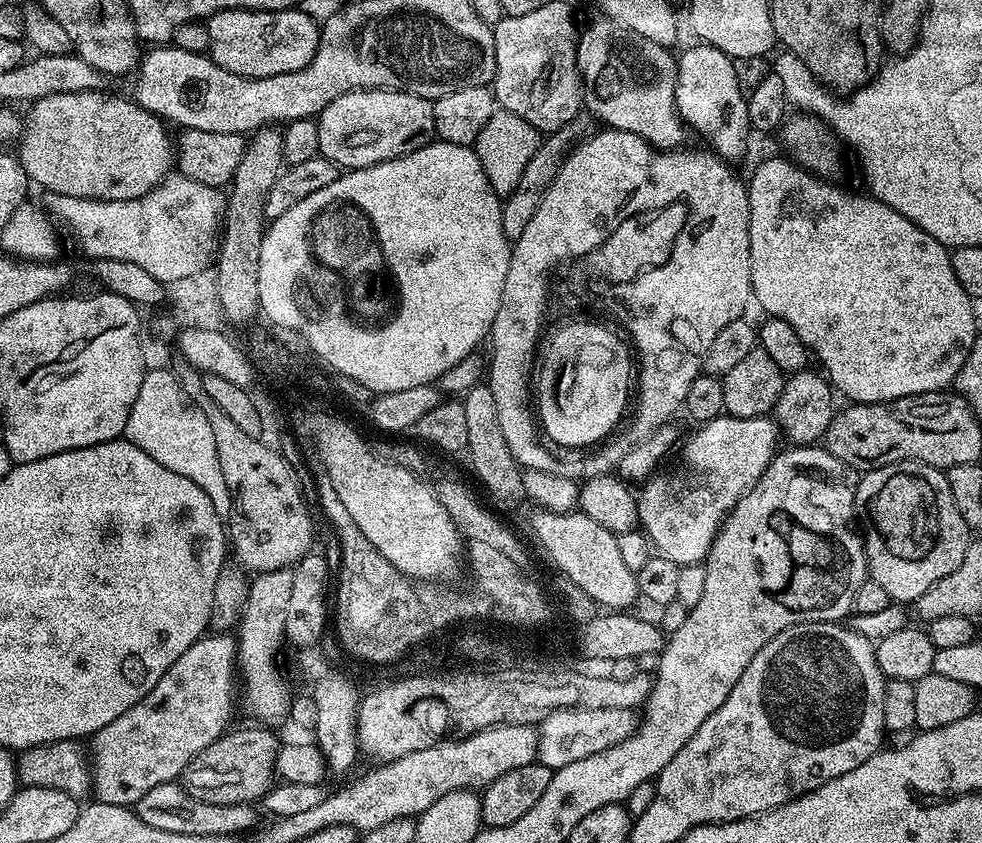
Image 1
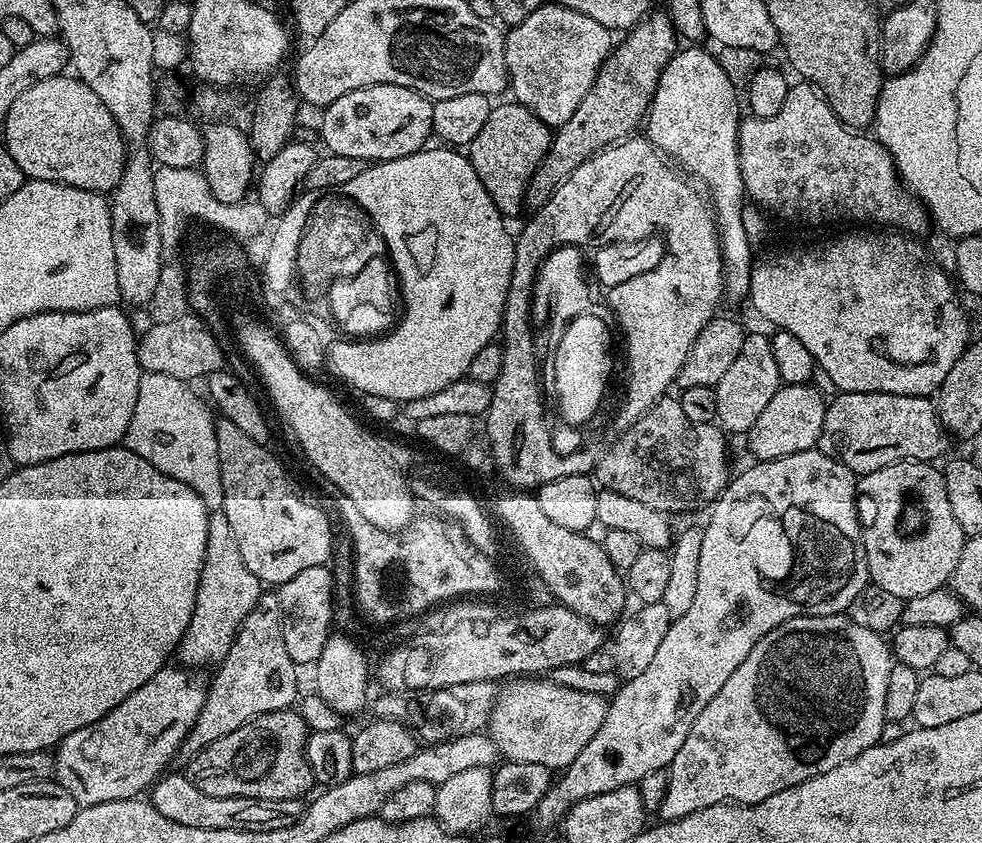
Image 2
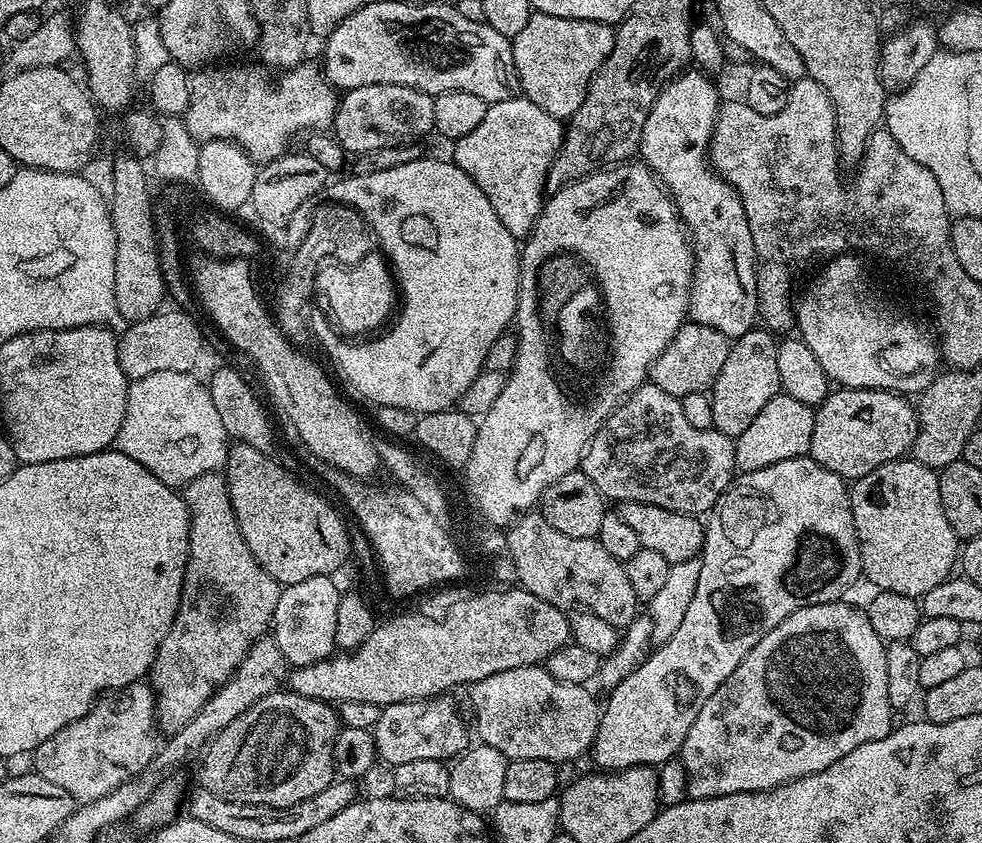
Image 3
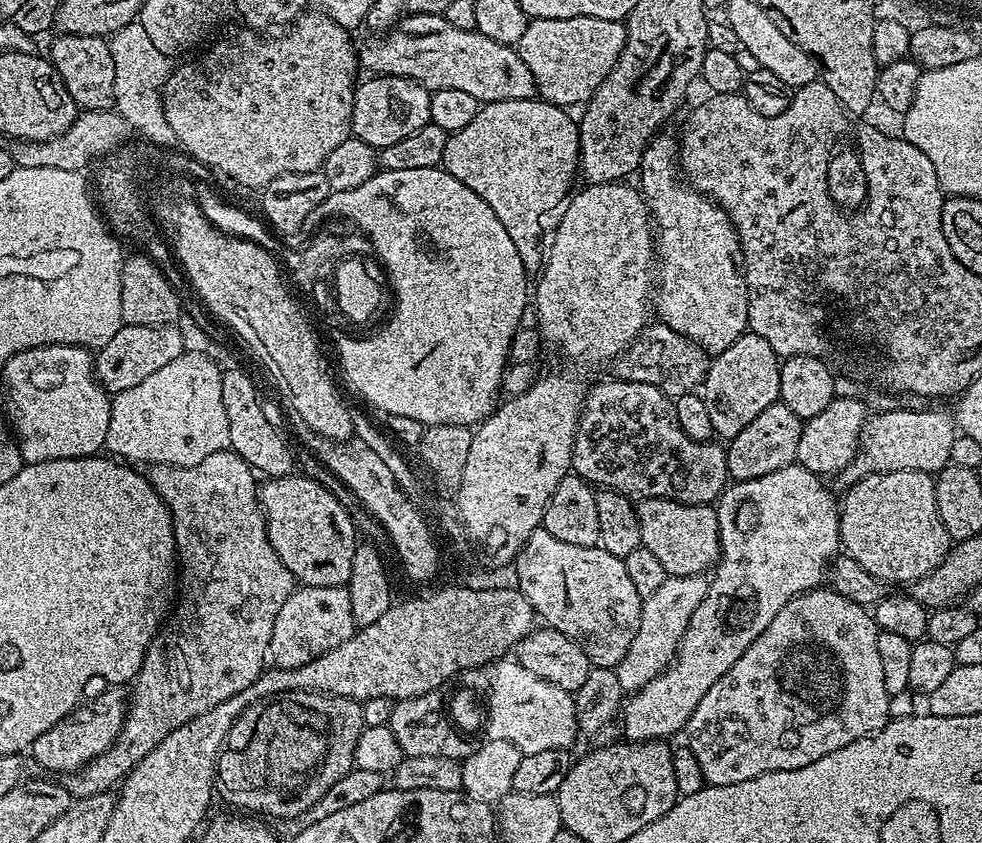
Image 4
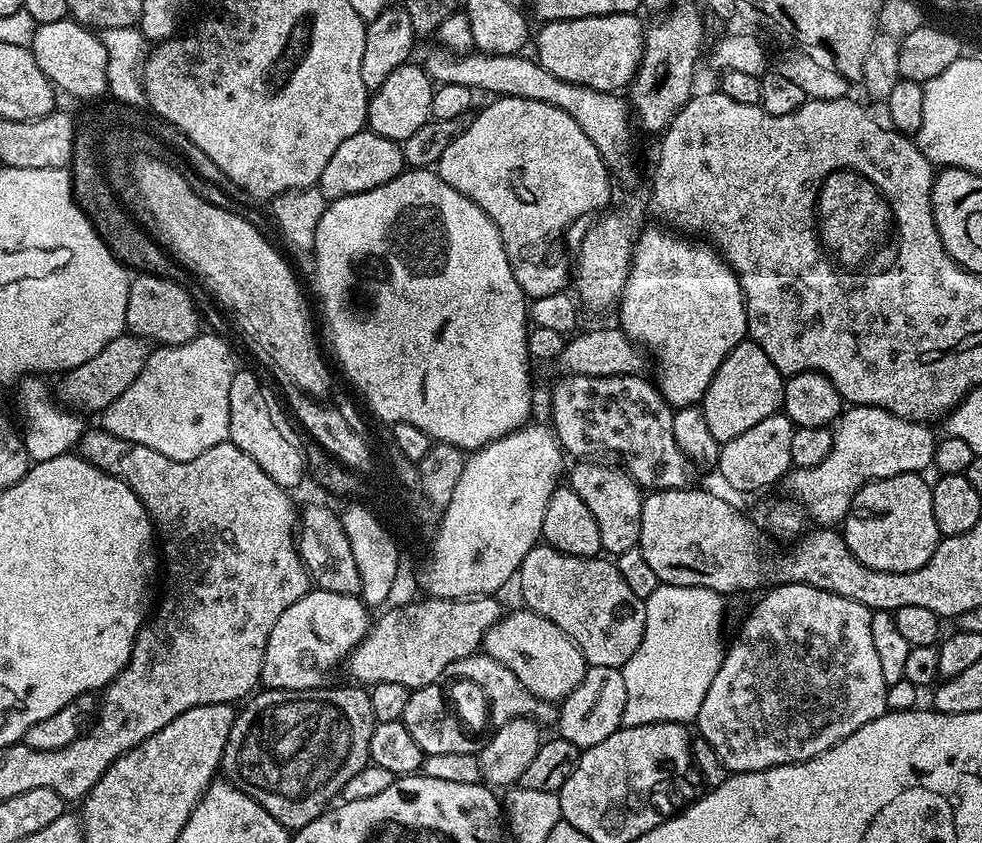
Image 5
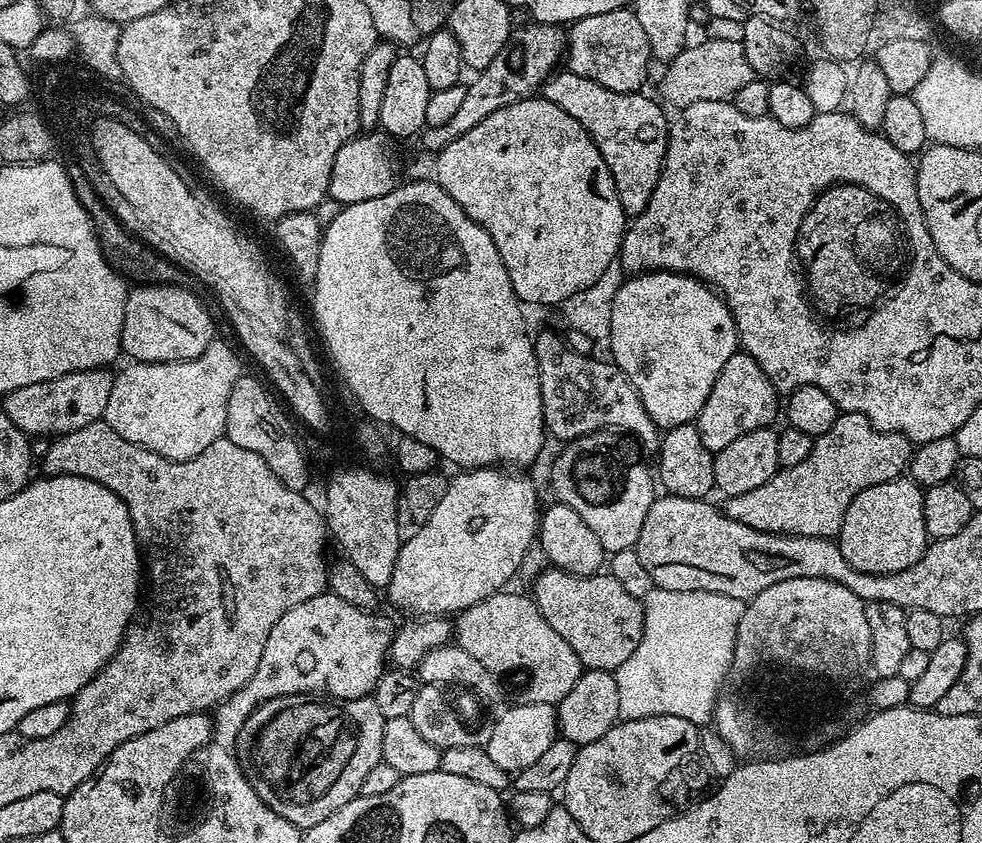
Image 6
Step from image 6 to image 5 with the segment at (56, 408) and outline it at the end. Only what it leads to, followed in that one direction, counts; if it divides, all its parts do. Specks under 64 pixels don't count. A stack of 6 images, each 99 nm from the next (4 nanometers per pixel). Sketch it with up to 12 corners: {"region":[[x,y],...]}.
{"region":[[114,338],[102,354],[63,373],[59,399],[103,413],[142,374],[149,345]]}

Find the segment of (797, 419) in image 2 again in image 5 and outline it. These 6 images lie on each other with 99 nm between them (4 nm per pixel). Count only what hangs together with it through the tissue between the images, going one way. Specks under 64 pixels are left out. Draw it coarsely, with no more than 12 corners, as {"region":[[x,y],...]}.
{"region":[[777,414],[720,446],[736,492],[779,485],[793,422]]}

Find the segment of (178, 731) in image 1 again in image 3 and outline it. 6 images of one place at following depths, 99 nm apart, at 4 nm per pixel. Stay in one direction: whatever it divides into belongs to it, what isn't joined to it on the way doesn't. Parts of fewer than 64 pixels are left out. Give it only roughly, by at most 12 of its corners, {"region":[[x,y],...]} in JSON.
{"region":[[135,680],[30,753],[89,804],[158,751],[156,694]]}

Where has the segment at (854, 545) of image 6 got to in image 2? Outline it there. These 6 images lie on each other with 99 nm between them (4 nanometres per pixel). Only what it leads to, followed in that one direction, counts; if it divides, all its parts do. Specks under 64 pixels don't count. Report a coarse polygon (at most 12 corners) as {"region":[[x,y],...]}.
{"region":[[943,471],[863,473],[869,581],[904,601],[945,587],[966,537]]}

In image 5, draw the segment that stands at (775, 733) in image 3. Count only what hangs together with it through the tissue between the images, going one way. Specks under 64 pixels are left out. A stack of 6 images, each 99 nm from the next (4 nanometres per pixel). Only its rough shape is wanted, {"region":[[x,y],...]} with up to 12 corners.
{"region":[[769,587],[694,721],[729,773],[889,711],[872,609]]}

